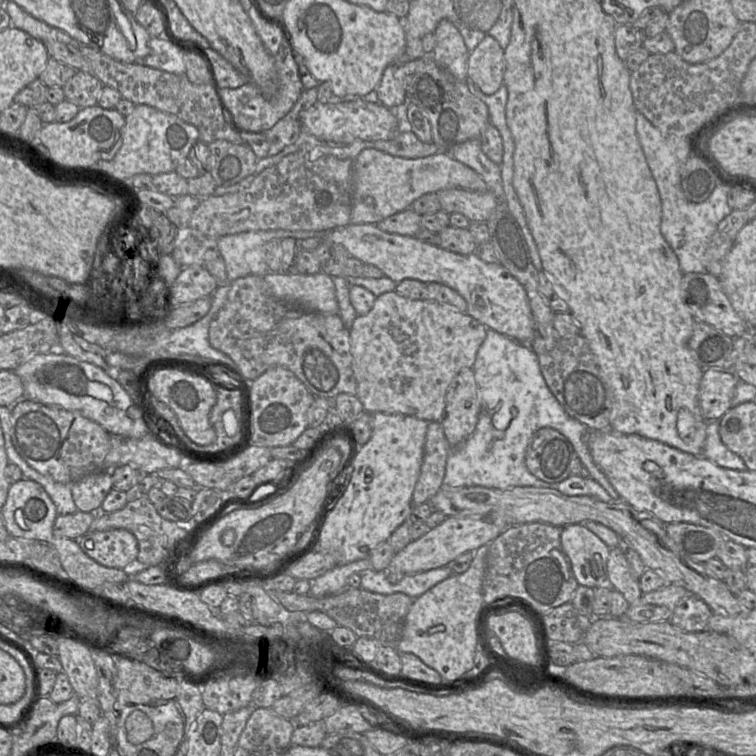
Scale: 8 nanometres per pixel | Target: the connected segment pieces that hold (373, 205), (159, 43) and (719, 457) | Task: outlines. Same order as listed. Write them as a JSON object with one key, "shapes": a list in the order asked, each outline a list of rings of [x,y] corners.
{"shapes":[[[[373,148],[363,149],[353,161],[350,224],[377,224],[410,208],[424,194],[448,188],[488,190],[485,181],[472,168],[455,160],[448,152],[424,158],[402,158]]],[[[151,37],[148,42],[149,54],[141,59],[139,63],[154,69],[166,71],[169,73],[181,75],[186,72],[186,65],[184,61],[184,51],[165,39],[164,37]]],[[[719,420],[707,423],[706,440],[702,455],[712,463],[733,470],[747,469],[743,459],[728,449],[719,434]]]]}

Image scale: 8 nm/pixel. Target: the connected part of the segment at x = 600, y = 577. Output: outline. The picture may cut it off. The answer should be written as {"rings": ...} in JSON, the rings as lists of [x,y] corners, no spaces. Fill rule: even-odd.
{"rings":[[[584,524],[567,525],[561,531],[561,544],[571,561],[573,573],[579,585],[595,589],[608,584],[607,565],[611,548],[596,534]]]}

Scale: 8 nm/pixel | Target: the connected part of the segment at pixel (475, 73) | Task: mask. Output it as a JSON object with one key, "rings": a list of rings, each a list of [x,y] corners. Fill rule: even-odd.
{"rings":[[[486,36],[469,54],[468,77],[482,93],[494,94],[504,83],[505,55],[496,39]]]}

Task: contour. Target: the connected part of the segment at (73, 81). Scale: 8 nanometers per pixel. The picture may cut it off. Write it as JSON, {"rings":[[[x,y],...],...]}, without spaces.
{"rings":[[[77,71],[62,88],[65,99],[81,109],[97,105],[103,86],[93,74]]]}

